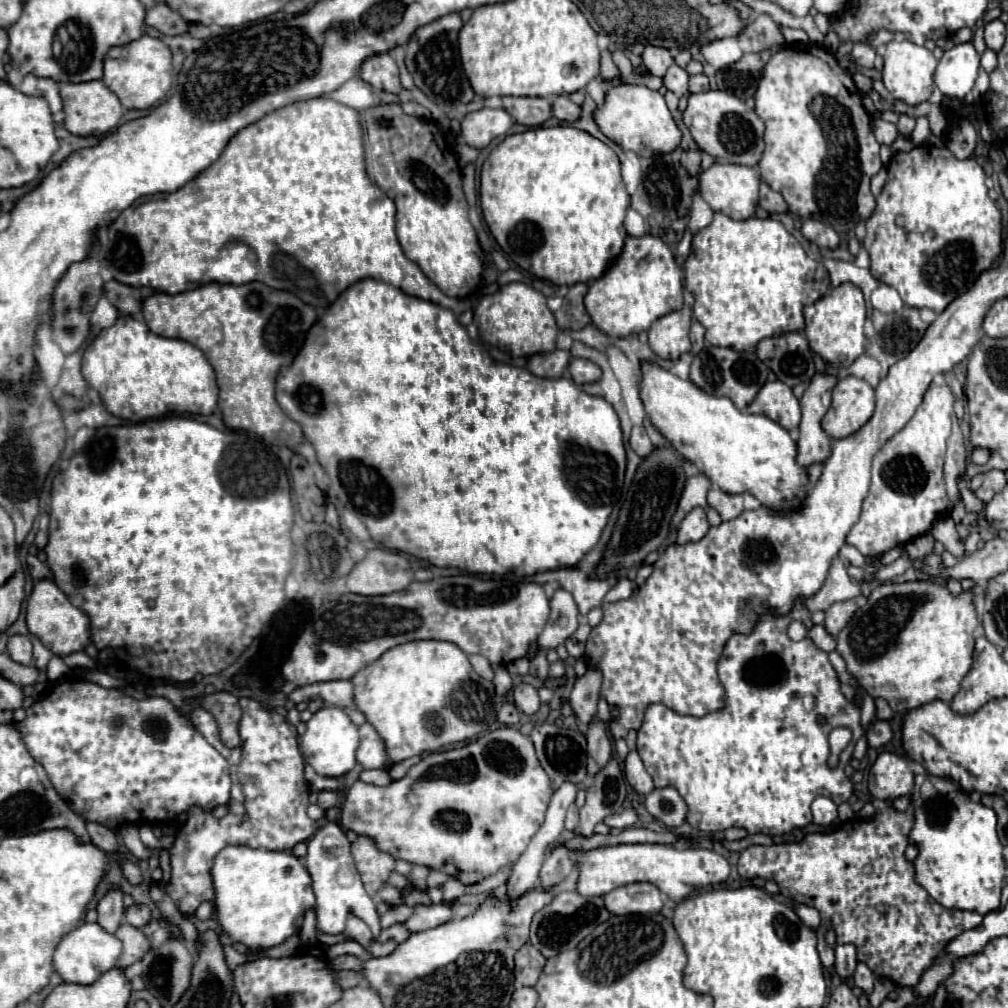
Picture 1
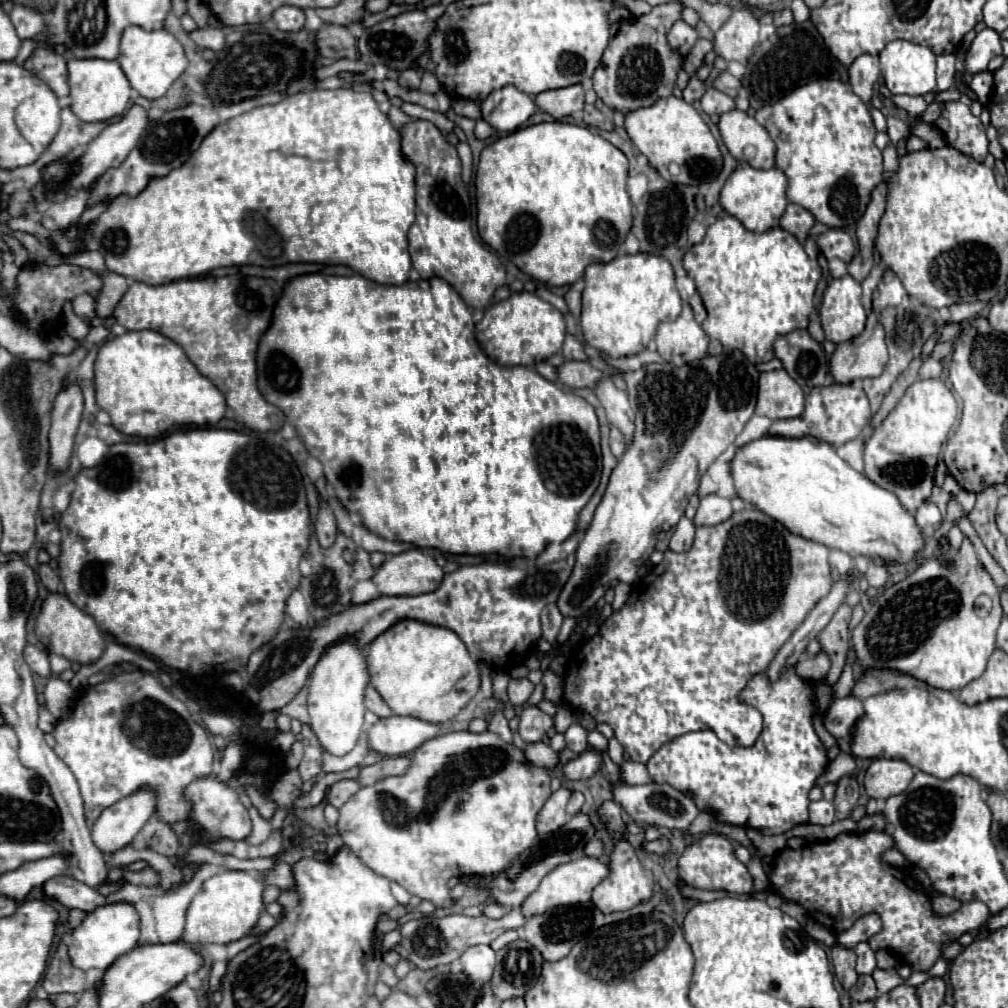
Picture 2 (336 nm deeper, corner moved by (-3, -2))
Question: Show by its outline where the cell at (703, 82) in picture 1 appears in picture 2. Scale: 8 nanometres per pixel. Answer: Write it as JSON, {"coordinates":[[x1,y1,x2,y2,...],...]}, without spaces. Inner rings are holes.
{"coordinates":[[720,72,716,78,714,78,714,82,712,82,712,86,716,88,716,90,720,90,720,92,724,92,724,94,728,94,728,96,736,96,738,94,738,90,740,90,740,80,738,78,734,78,732,74,728,74,728,72]]}

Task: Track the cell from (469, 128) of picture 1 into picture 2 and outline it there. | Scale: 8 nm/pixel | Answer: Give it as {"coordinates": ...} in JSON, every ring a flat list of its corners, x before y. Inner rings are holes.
{"coordinates":[[504,86,488,94,486,100,480,102,482,120,486,120,498,132,514,132,518,130,534,112,534,98,520,92,514,86]]}

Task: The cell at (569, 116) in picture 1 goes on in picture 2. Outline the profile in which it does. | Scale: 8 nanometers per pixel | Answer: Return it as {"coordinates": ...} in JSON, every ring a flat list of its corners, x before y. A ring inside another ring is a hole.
{"coordinates":[[586,104,584,106,584,122,588,124,588,126,594,126,594,128,602,128,602,130,612,130,614,126,612,126,612,122,610,122,610,118,606,116,606,114,602,114,596,106,592,106,592,104]]}

